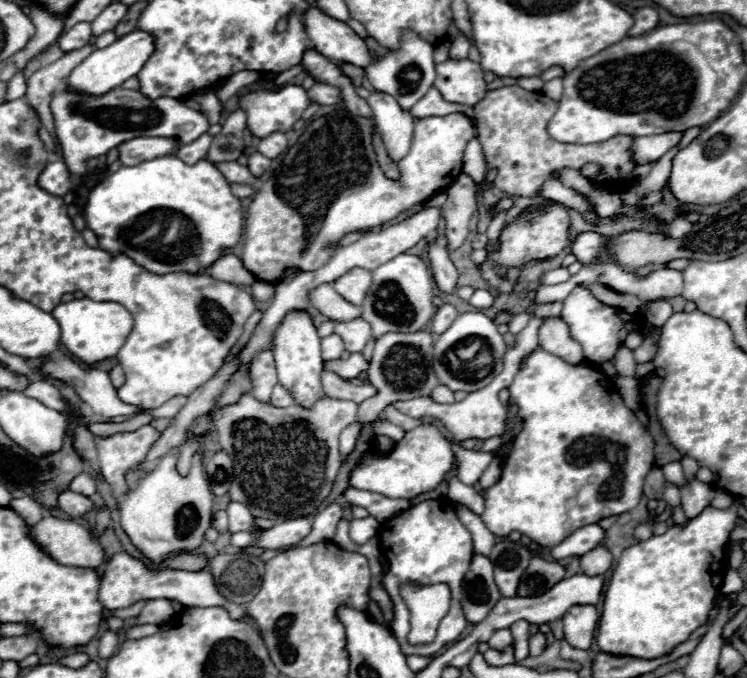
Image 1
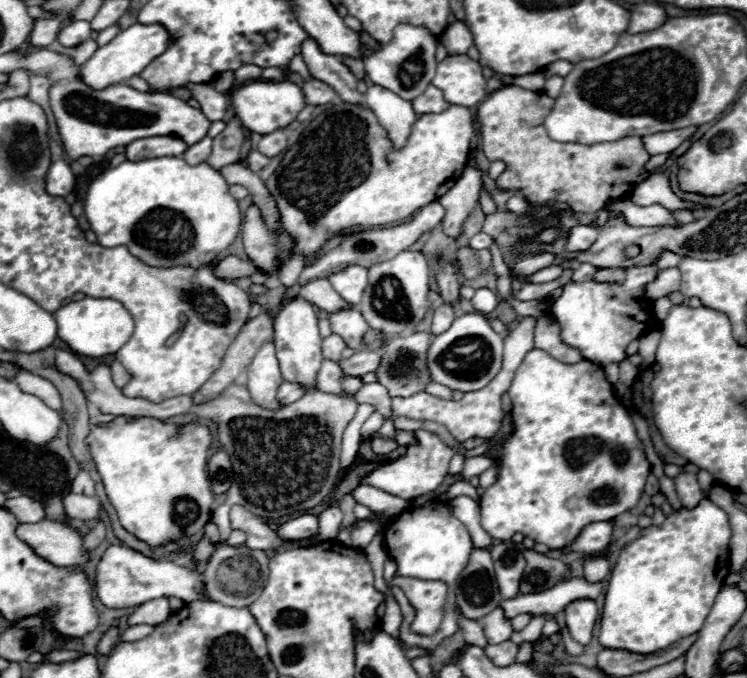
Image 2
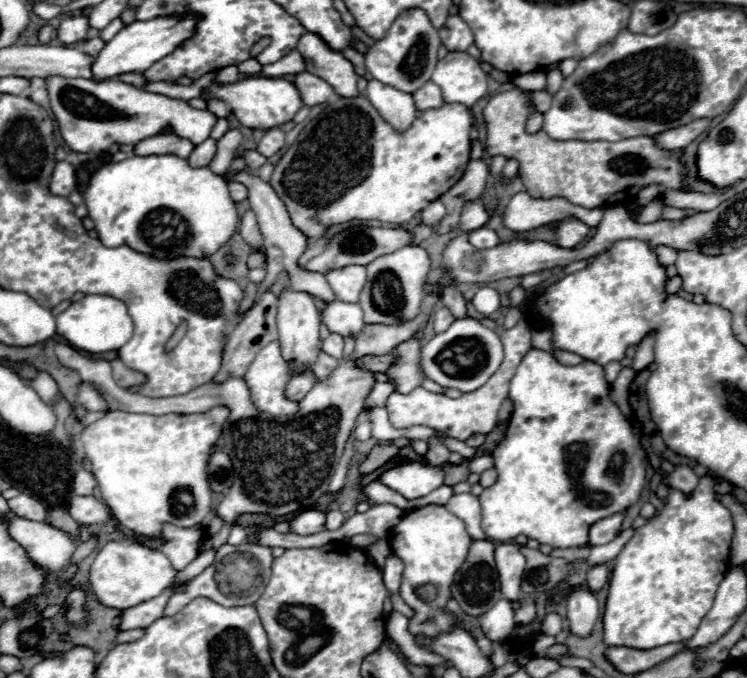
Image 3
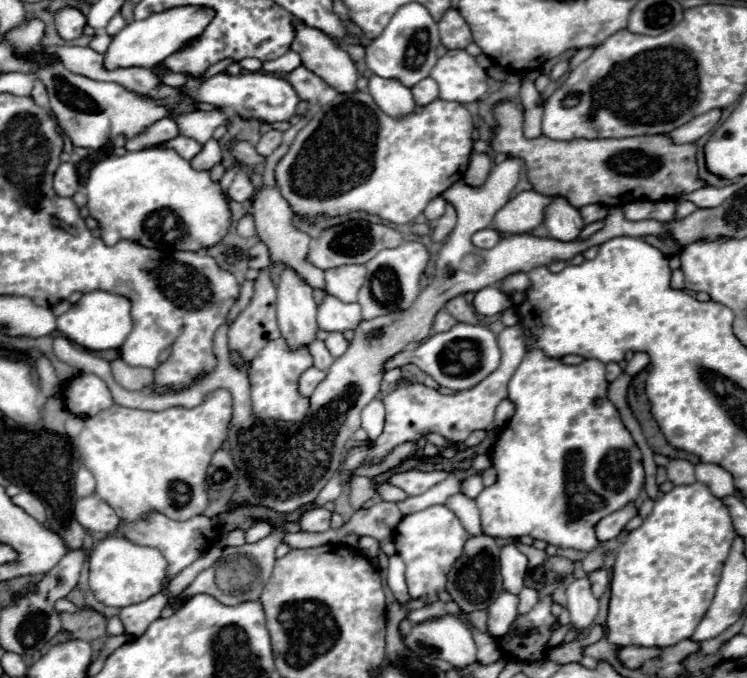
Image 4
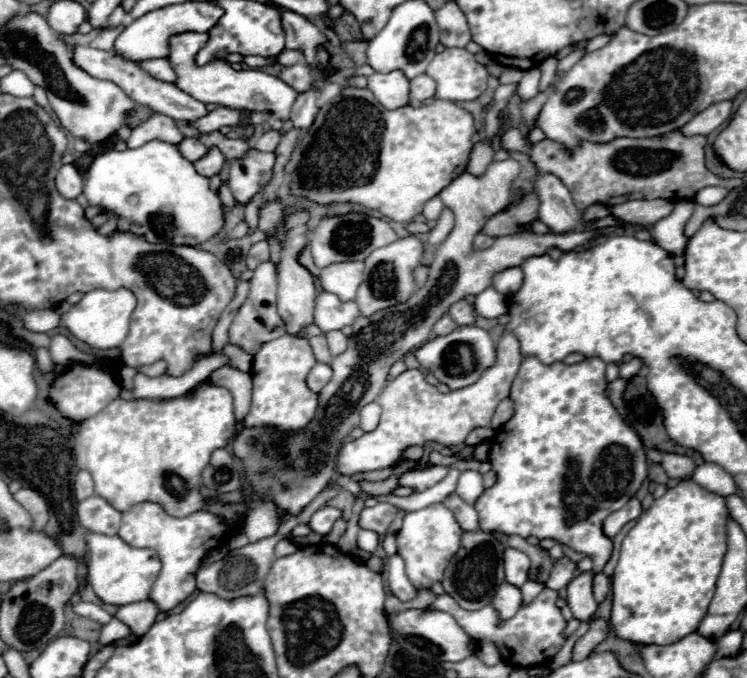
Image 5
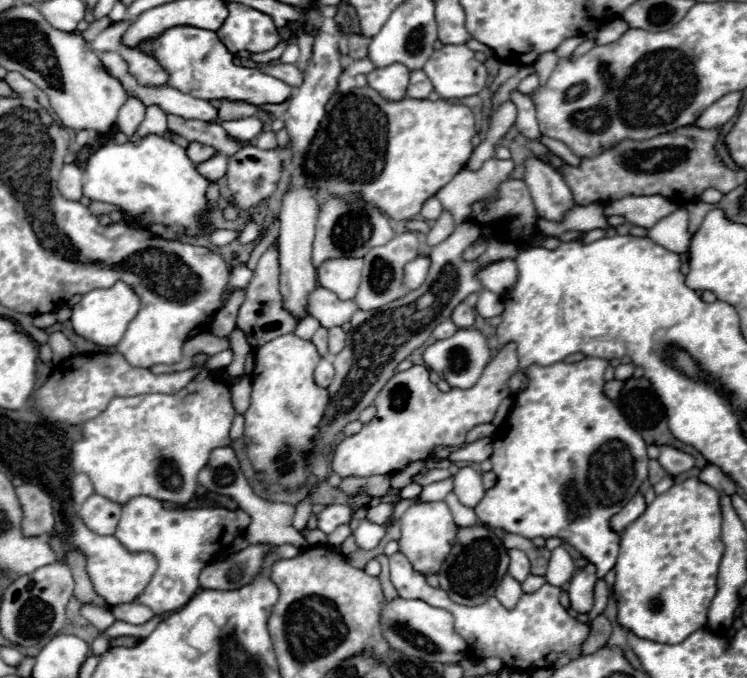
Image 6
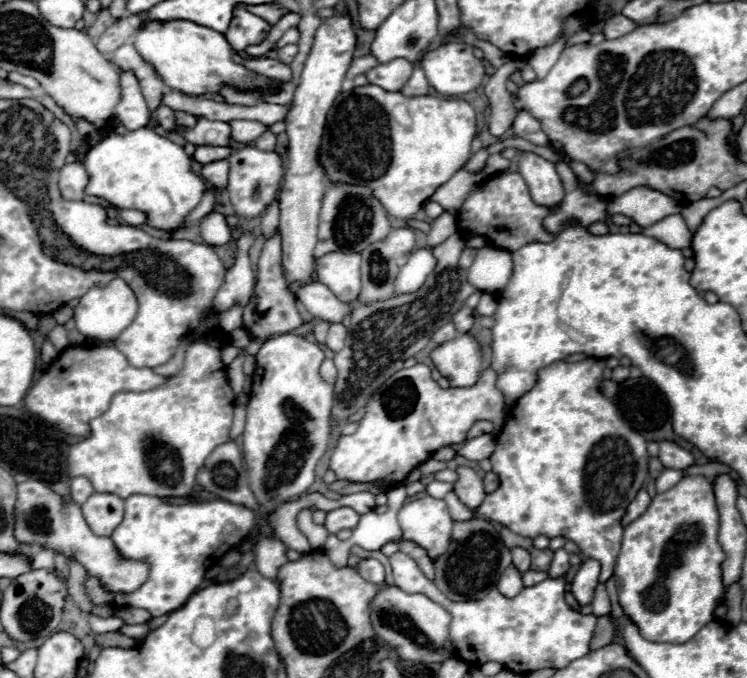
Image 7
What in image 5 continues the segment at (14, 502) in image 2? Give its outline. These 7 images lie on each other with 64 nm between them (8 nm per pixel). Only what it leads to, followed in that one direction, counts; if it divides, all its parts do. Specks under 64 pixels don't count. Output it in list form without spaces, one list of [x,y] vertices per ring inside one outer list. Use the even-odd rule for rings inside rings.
[[[20,488],[14,498],[28,510],[28,514],[32,516],[32,528],[36,528],[38,532],[44,530],[44,526],[48,524],[48,504],[46,500],[32,488]]]

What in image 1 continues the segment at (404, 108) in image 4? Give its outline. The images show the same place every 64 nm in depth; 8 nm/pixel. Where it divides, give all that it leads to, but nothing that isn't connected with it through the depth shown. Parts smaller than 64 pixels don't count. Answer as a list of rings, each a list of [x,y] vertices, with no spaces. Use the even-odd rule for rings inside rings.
[[[372,90],[368,96],[368,106],[374,112],[376,126],[384,140],[384,146],[394,162],[408,154],[412,132],[414,132],[414,116],[396,104],[394,96]]]

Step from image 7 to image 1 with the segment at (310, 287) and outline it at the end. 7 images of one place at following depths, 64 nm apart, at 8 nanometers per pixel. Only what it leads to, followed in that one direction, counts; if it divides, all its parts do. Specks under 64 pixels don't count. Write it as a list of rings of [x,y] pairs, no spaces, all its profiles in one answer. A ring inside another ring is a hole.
[[[356,318],[350,322],[334,322],[334,332],[344,340],[348,352],[362,352],[366,342],[370,340],[370,324],[364,318]]]

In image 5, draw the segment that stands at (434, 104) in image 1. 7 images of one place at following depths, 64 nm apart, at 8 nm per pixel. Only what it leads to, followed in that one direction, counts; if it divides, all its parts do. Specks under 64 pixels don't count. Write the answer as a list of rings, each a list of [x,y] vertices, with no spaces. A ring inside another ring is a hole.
[[[420,74],[410,80],[410,100],[412,102],[426,102],[434,94],[436,94],[436,82],[430,76]]]

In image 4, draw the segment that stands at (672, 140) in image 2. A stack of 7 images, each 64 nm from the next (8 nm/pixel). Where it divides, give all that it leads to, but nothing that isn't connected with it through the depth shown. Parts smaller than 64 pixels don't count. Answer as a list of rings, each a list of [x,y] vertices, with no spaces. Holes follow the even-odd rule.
[[[714,108],[712,112],[704,112],[696,118],[692,118],[688,124],[682,124],[680,128],[670,132],[670,138],[676,144],[686,144],[686,142],[696,142],[698,138],[702,138],[704,134],[708,134],[722,118],[724,110],[722,108]]]

